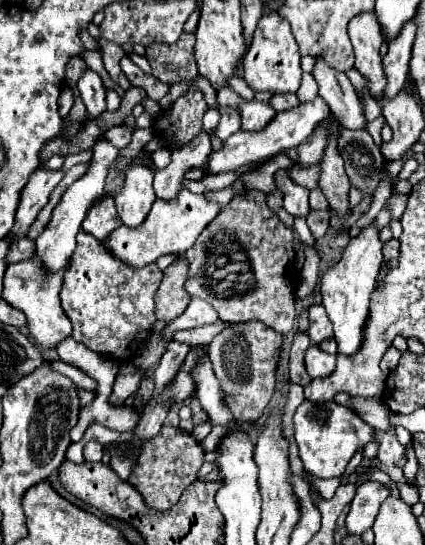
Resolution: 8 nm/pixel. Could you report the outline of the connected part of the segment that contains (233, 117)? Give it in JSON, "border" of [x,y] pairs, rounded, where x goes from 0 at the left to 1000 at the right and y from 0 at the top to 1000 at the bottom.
{"border":[[[525,196],[515,204],[520,204],[520,218],[515,218],[515,229],[506,233],[501,248],[525,259],[567,237],[567,204],[558,196]]]}

